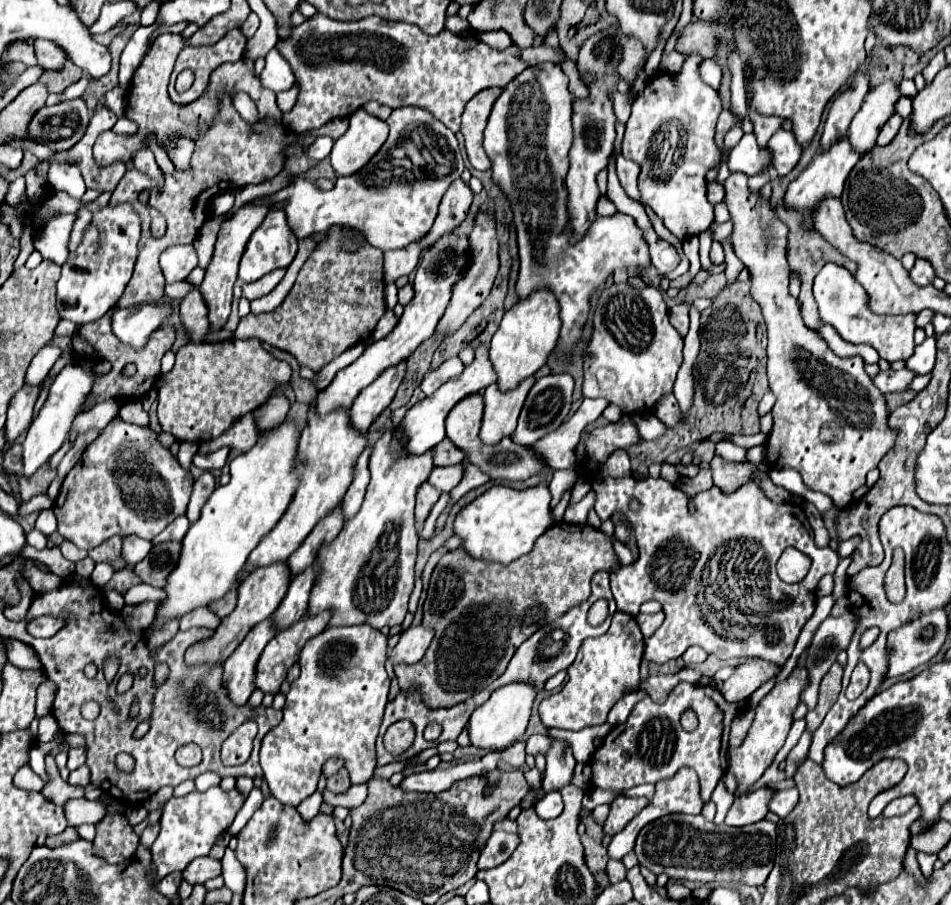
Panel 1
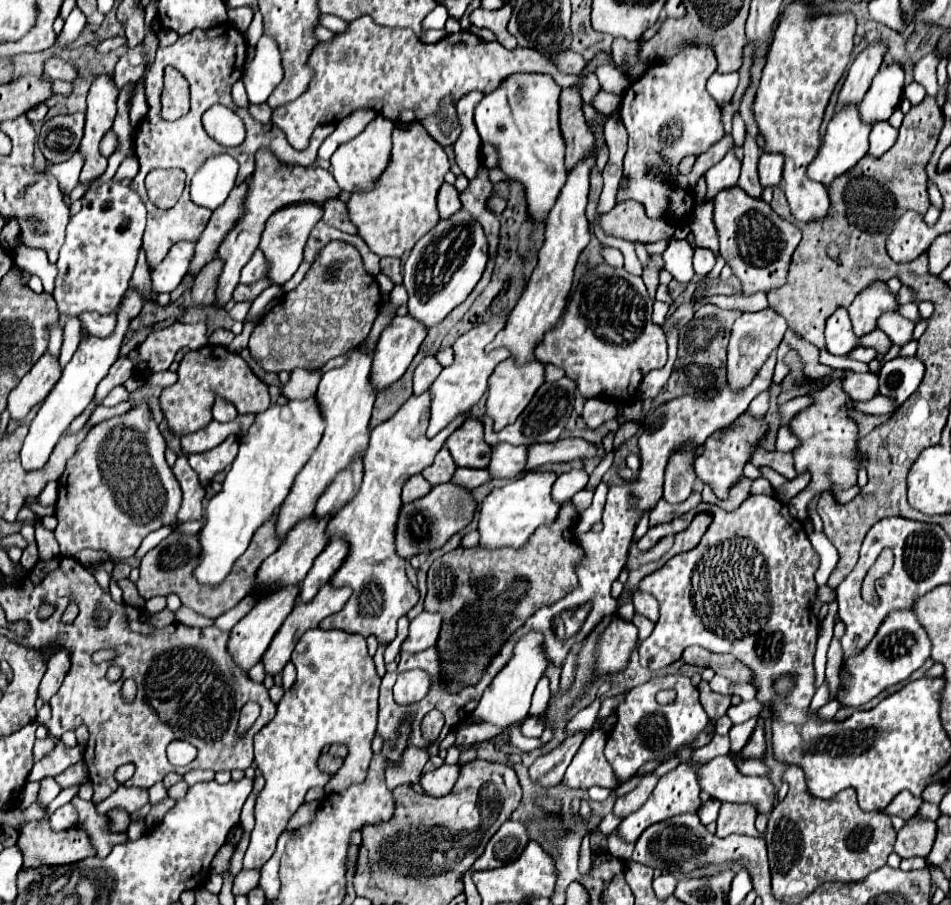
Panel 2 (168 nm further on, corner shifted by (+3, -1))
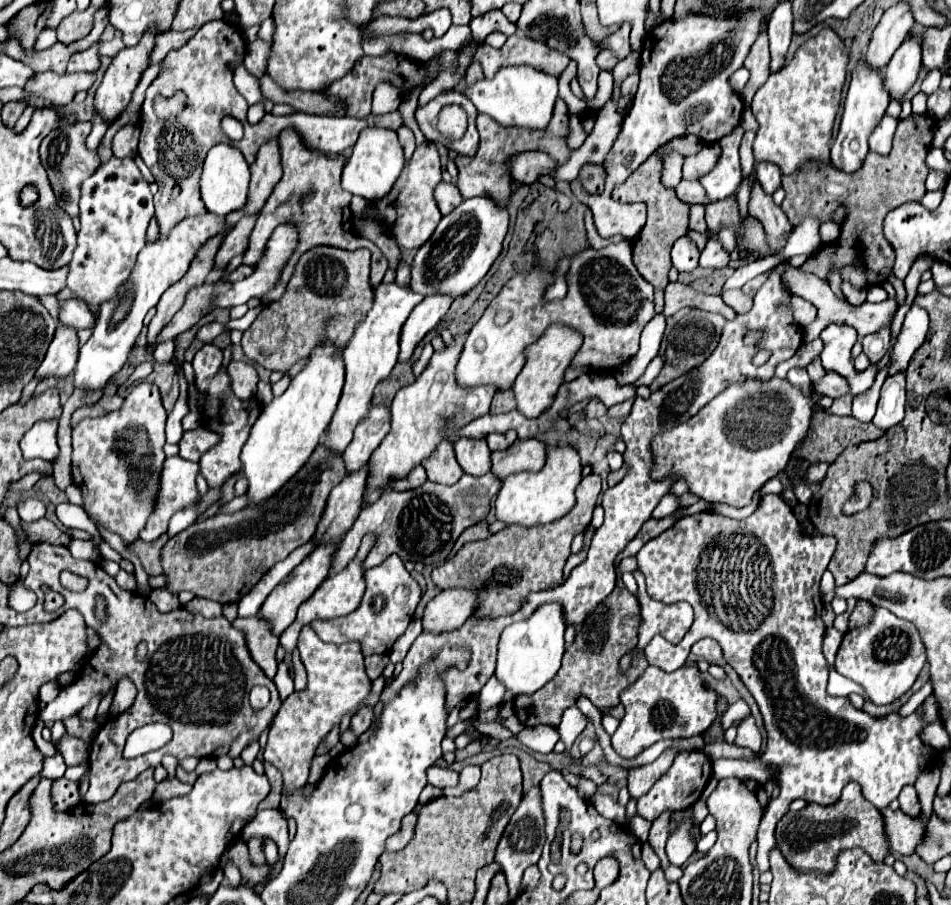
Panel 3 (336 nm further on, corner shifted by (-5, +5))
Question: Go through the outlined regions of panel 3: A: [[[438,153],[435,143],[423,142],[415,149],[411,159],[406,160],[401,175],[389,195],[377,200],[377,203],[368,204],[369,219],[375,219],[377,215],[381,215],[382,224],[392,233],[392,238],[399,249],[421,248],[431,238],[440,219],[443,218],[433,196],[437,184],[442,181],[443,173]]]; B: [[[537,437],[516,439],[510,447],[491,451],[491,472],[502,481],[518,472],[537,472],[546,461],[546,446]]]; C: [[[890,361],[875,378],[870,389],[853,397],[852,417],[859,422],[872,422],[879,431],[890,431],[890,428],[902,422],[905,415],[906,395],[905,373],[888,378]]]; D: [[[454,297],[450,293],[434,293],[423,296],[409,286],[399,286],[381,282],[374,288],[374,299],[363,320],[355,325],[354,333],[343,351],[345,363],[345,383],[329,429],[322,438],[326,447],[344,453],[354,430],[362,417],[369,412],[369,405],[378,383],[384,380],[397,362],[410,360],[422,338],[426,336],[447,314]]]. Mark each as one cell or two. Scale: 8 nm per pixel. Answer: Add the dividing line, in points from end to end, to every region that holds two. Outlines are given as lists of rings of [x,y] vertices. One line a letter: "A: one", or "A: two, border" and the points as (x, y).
A: one
B: one
C: two, border (887, 377), (880, 387), (879, 398), (872, 420)
D: two, border (425, 297), (411, 310), (400, 330), (398, 361)

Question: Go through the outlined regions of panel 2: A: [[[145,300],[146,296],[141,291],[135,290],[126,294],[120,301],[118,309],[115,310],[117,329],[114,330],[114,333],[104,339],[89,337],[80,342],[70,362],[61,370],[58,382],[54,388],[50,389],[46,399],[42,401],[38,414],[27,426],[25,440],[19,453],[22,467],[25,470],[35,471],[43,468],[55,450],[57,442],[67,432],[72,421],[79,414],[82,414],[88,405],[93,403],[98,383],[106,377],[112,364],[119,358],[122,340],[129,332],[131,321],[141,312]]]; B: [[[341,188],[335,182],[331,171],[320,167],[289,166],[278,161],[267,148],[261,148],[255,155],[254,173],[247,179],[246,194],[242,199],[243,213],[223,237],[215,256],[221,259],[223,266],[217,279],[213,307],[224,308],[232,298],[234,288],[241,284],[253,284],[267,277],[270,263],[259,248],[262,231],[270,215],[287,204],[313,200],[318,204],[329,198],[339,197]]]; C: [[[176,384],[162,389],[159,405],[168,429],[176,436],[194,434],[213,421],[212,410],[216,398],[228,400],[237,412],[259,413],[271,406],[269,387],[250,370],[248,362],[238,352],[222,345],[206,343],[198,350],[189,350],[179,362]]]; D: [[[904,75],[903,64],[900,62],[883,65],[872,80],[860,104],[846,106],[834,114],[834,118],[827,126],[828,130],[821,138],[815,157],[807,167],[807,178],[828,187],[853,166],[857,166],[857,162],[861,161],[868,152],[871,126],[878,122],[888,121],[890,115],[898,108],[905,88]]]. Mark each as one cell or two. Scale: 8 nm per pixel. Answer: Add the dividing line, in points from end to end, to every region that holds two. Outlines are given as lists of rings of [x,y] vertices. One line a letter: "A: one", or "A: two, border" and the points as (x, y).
A: one
B: two, border (258, 248), (241, 268), (238, 277), (239, 281)
C: one
D: two, border (857, 105), (860, 119), (870, 126)

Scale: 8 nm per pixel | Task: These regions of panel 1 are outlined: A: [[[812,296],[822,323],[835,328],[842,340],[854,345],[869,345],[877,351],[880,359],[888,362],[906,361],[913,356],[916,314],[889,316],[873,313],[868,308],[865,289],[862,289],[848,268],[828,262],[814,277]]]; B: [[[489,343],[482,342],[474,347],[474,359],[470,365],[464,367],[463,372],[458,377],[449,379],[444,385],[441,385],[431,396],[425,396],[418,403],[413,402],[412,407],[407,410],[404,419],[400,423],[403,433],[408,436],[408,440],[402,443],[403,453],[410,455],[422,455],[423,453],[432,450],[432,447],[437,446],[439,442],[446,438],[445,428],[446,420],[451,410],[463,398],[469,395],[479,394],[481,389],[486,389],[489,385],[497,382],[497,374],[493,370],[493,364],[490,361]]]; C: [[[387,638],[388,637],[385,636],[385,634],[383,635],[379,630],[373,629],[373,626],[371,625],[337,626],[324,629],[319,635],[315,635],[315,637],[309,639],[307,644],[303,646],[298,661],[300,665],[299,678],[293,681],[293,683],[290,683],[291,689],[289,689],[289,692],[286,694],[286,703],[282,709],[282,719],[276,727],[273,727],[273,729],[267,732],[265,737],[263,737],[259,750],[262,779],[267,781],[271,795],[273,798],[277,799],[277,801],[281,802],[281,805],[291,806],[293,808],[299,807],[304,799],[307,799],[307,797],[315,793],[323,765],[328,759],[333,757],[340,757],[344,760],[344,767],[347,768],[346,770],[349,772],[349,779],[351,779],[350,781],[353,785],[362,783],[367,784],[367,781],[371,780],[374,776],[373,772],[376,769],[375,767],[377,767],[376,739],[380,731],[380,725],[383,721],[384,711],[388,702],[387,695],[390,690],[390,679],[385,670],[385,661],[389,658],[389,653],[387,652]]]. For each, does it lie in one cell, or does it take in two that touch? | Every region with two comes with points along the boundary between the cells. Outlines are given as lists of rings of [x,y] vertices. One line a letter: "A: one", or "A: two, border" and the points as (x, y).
A: one
B: one
C: one

